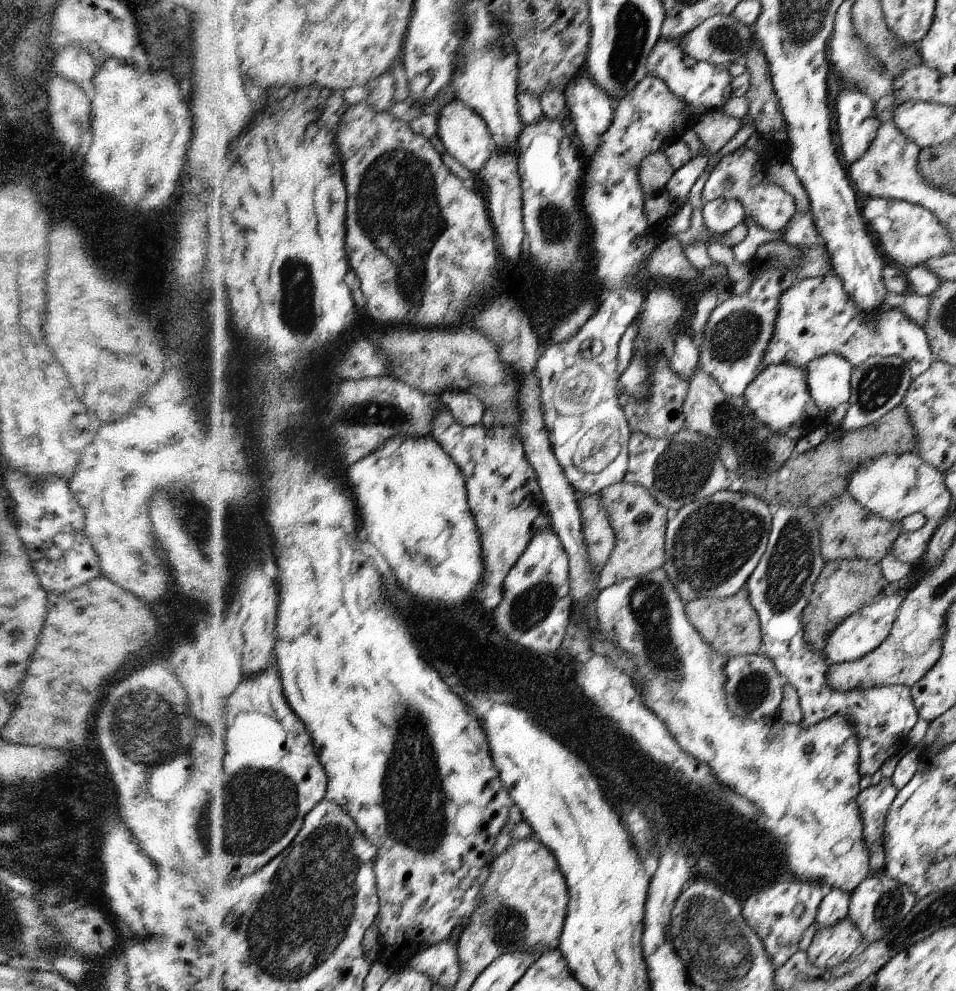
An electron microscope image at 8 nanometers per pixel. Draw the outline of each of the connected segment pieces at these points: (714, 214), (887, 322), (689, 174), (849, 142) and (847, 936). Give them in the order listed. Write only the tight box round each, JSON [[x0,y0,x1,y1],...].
[[702,198,745,235],[760,273,934,379],[665,155,708,214],[835,87,881,166],[807,918,865,968]]

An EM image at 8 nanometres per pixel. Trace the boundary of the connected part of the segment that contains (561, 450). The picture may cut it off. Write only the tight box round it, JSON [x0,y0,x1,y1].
[536,75,692,500]

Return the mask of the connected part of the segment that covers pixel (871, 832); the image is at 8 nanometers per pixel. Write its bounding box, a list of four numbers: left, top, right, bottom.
[857,777,899,873]

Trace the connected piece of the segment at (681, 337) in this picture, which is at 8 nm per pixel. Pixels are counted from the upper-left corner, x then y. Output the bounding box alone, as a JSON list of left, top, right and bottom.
[669,334,699,381]

